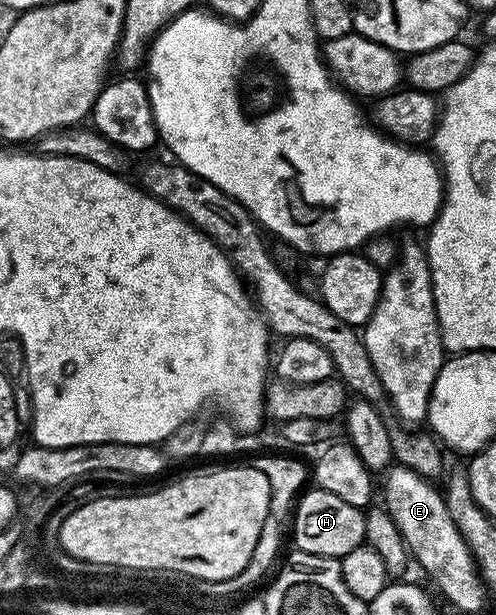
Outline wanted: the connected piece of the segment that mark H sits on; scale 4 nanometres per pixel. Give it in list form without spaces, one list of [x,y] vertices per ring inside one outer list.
[[[317,486],[301,493],[292,512],[293,520],[293,547],[300,552],[341,558],[363,547],[366,539],[366,512],[356,506],[348,506],[348,502],[336,498],[336,494],[328,494]]]

